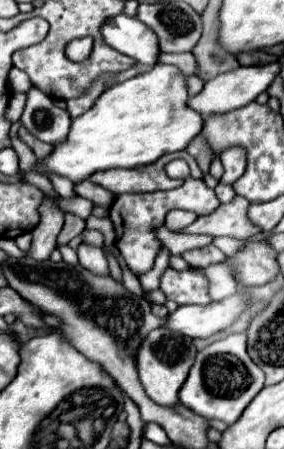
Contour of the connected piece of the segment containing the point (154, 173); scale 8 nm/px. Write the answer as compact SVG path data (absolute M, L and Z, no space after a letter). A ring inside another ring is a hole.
M185 150L173 152L167 156L161 156L157 162L131 168L131 170L107 170L107 172L95 172L89 180L95 184L101 184L103 188L111 190L113 194L125 194L125 192L153 192L153 190L171 190L181 186L185 180L173 180L165 174L165 164L183 158L189 164L191 178L201 178L203 172L199 170L193 156L189 156Z

